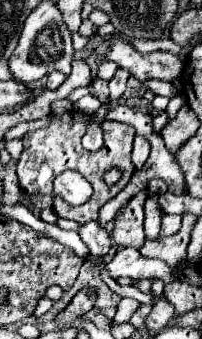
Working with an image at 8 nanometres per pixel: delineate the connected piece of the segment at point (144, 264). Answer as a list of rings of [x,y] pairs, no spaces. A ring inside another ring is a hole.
[[[125,247],[117,251],[117,255],[107,263],[109,275],[113,279],[129,277],[129,279],[163,279],[165,283],[171,283],[175,279],[173,269],[161,261],[161,259],[149,259],[143,257],[137,249]]]

